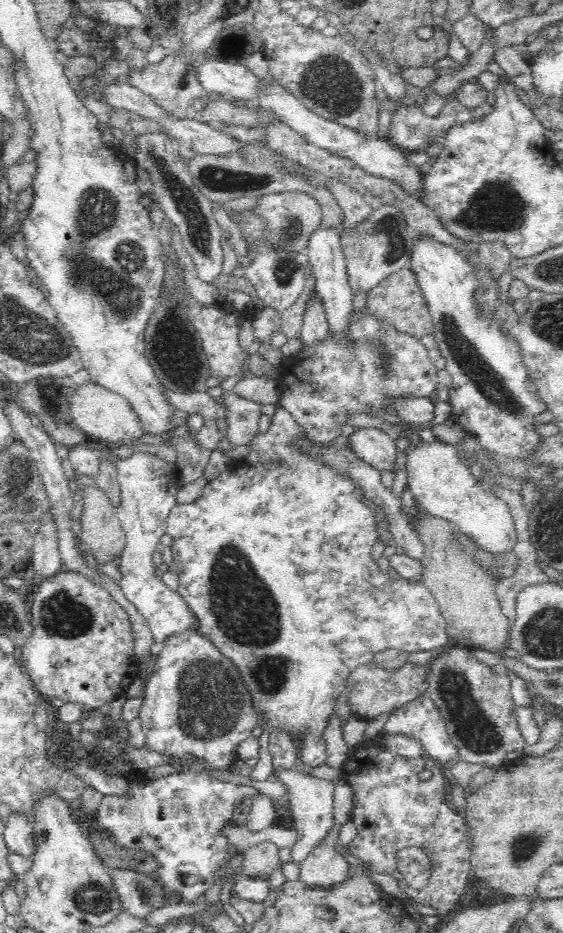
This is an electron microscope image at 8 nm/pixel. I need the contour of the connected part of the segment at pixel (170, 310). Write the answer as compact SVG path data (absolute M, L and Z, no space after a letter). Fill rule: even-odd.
M160 242L159 260L163 262L165 274L168 264L173 266L177 274L176 284L169 287L162 286L159 294L159 302L155 306L150 321L145 329L145 354L159 380L166 389L174 393L187 394L194 392L208 392L208 378L212 376L212 368L208 361L208 354L204 351L202 338L196 336L196 326L188 314L188 306L196 301L192 298L186 281L184 281L184 264L173 247L164 247Z

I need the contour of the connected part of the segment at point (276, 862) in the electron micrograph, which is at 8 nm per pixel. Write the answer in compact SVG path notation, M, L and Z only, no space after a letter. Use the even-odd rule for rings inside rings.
M260 842L241 853L241 875L250 878L269 878L280 866L279 847L272 842Z

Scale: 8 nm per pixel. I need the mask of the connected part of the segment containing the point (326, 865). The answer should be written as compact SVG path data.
M322 842L299 865L300 882L307 887L328 888L353 880L354 869L336 850L338 844Z

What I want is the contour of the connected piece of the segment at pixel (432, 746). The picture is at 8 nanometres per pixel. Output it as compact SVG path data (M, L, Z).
M428 694L419 696L416 700L391 712L382 733L383 735L403 734L415 738L424 748L426 756L443 768L446 767L446 762L454 762L454 764L463 762L462 756L458 753L459 750L449 737L440 709Z

